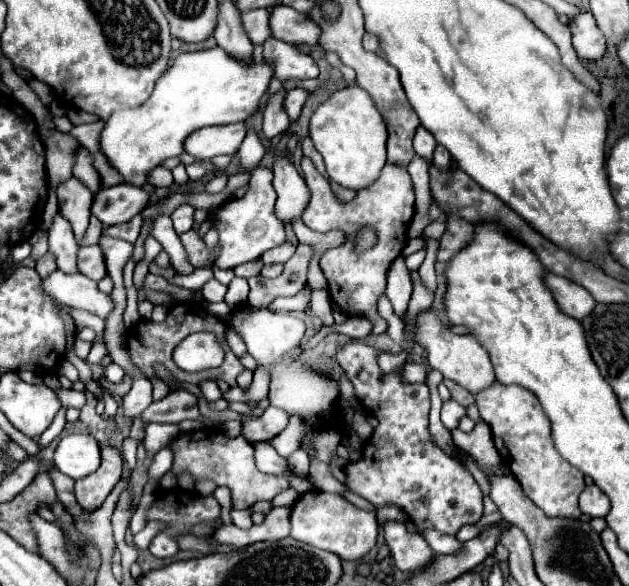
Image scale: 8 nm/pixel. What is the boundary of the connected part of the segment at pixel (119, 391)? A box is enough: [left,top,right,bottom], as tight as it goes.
[107,376,131,396]

